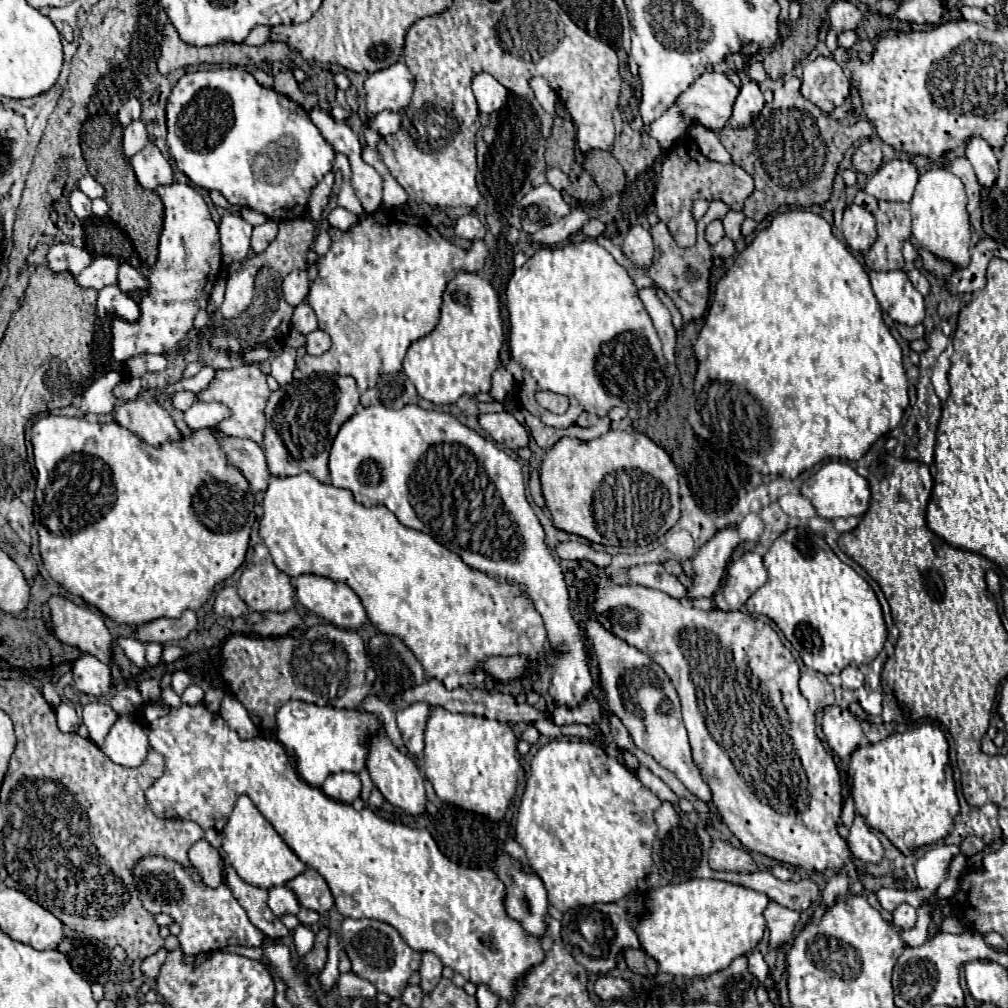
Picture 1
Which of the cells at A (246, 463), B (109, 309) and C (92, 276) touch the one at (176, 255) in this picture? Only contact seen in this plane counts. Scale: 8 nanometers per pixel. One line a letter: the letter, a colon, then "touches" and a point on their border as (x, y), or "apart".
A: apart
B: touches (131, 321)
C: apart

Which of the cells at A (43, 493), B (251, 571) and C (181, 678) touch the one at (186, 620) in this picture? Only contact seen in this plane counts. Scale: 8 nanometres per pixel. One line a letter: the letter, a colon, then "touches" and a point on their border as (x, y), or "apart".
A: touches (167, 617)
B: apart
C: apart

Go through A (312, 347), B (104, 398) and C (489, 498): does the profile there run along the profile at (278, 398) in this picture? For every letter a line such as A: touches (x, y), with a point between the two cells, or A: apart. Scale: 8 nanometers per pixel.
A: apart
B: apart
C: touches (337, 434)

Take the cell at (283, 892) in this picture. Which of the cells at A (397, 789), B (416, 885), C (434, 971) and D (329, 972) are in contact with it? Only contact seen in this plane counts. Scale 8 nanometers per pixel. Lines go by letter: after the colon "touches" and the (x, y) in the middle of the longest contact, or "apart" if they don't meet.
A: apart
B: apart
C: apart
D: apart

